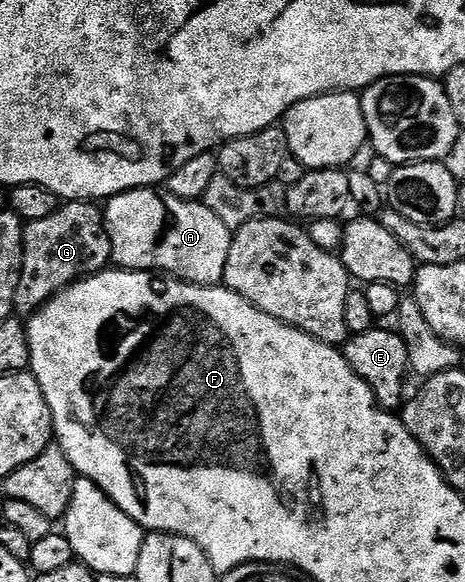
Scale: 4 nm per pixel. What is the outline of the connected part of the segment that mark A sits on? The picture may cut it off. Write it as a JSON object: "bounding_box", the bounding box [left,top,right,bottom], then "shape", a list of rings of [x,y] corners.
{"bounding_box":[103,188,233,286],"shape":[[[156,188],[127,190],[107,199],[103,207],[104,224],[112,245],[112,262],[121,270],[146,270],[192,282],[196,286],[214,286],[224,281],[226,260],[230,256],[233,231],[228,230],[203,201],[187,202]]]}

